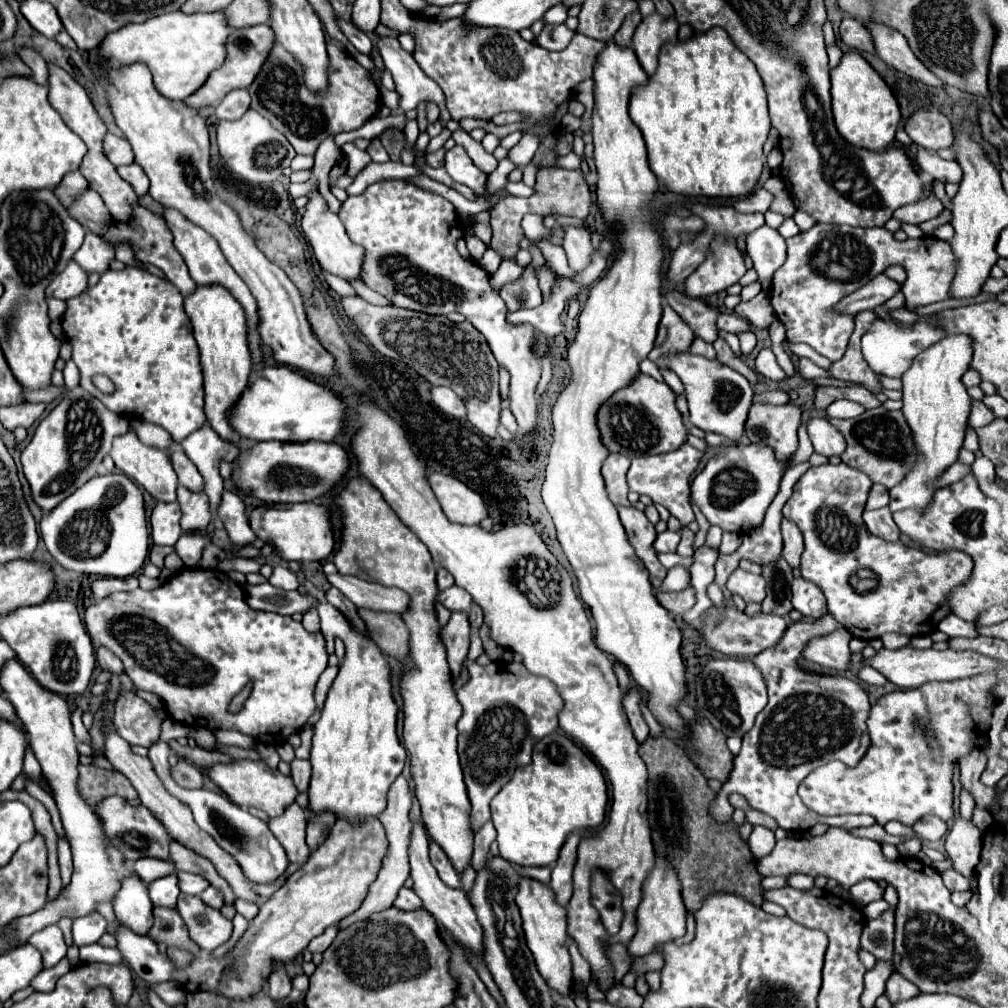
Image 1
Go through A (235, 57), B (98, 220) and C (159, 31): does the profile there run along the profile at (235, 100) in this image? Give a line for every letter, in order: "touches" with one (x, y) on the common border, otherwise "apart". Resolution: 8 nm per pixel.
A: touches (228, 93)
B: apart
C: apart

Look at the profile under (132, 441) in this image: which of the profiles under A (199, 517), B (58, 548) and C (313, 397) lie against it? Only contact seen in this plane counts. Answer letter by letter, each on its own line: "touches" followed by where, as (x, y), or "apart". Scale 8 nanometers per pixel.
A: touches (176, 492)
B: touches (128, 477)
C: apart

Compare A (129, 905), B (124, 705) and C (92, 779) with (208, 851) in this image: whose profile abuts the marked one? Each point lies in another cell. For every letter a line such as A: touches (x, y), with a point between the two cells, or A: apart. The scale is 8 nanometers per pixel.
A: apart
B: touches (120, 735)
C: touches (129, 781)

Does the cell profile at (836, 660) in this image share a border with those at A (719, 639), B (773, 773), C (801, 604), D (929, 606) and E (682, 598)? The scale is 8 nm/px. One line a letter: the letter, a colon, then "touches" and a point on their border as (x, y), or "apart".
A: apart
B: touches (816, 636)
C: apart
D: touches (847, 630)
E: apart

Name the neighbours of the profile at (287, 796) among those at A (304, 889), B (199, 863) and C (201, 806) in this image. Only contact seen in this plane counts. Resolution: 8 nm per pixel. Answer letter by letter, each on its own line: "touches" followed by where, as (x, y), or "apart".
A: apart
B: apart
C: touches (235, 803)

